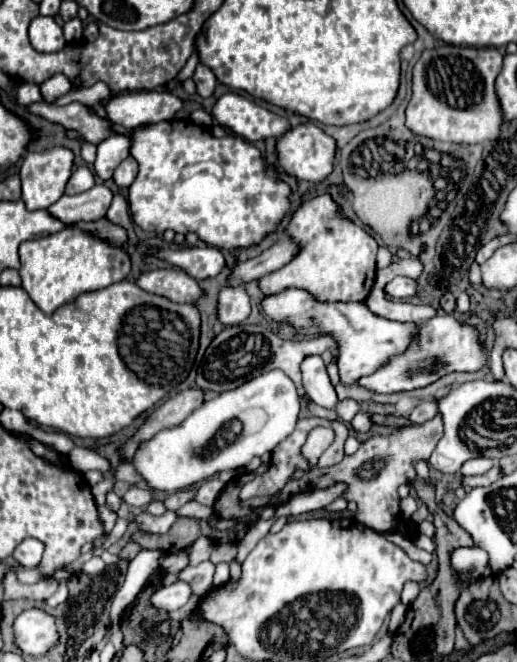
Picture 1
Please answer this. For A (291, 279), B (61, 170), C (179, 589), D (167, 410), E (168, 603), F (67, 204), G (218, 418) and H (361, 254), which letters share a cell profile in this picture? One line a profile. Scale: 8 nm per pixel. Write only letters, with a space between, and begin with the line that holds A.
A H
B
C E
D
F
G

